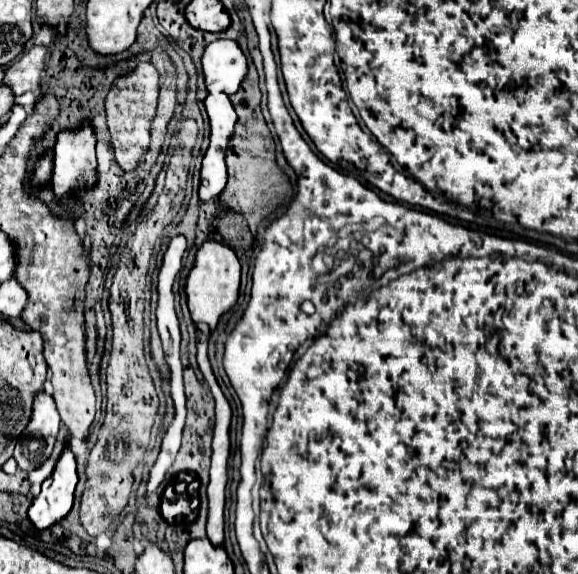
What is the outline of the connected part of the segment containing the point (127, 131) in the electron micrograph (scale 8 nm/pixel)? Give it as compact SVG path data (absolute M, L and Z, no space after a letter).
M140 62L132 72L118 76L106 96L110 142L116 162L124 172L136 170L140 160L146 156L150 148L150 138L152 138L150 126L152 120L156 118L158 94L160 94L160 72L152 62Z

